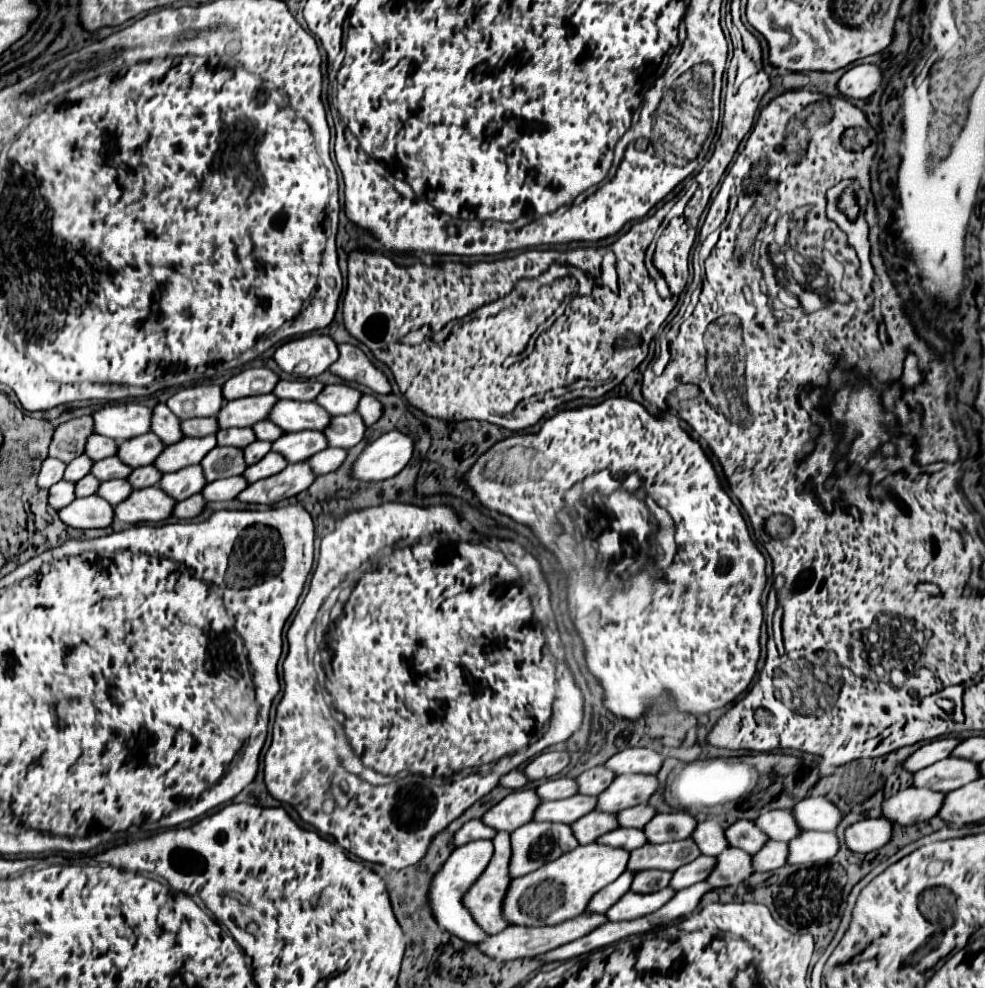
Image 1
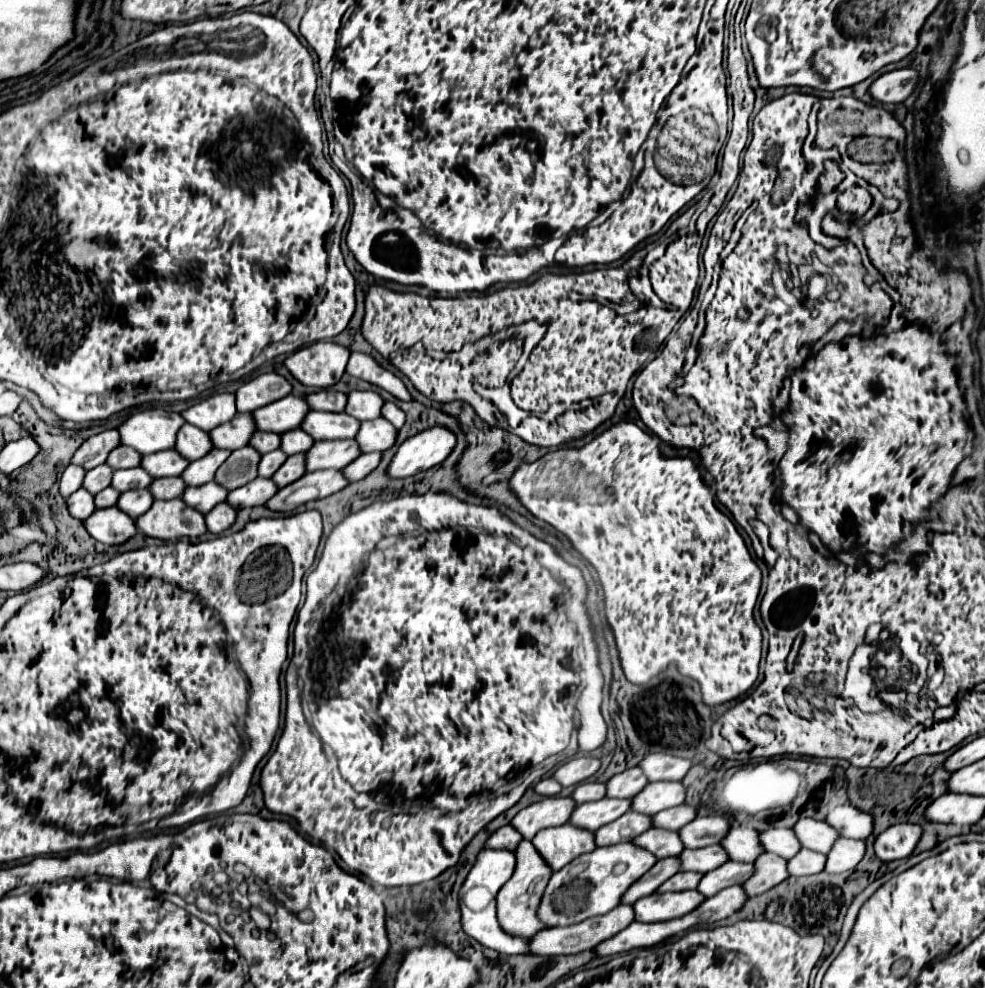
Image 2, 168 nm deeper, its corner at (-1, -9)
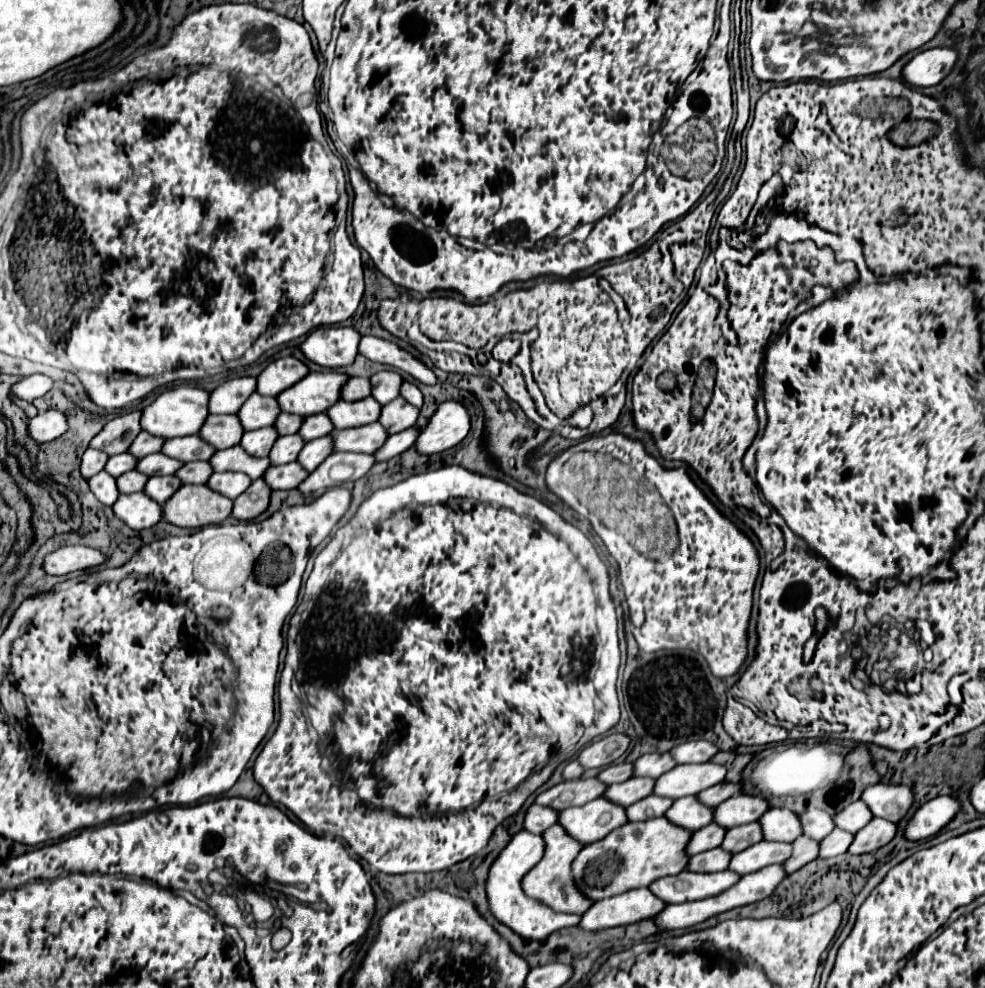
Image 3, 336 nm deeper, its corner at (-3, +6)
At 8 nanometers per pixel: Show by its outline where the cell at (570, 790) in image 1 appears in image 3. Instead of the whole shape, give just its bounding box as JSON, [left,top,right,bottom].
[599,762,633,784]

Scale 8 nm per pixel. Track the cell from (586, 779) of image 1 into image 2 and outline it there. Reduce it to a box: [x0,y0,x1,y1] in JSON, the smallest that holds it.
[605,767,647,799]

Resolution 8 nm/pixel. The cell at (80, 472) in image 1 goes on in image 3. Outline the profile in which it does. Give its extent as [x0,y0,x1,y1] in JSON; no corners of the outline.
[105,452,139,478]

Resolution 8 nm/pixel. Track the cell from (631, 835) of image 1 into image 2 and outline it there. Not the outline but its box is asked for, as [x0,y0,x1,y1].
[633,829,683,859]

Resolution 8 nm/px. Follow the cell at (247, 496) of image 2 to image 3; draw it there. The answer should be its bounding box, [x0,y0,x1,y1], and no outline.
[263,462,309,490]

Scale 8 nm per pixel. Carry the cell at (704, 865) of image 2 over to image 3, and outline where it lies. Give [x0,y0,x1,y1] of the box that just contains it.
[721,822,763,854]

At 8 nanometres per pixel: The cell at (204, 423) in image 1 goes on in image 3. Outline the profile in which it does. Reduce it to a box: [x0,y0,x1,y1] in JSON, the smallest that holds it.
[239,392,281,430]

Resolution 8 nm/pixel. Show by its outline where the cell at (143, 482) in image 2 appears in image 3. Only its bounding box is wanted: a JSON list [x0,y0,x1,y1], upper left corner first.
[137,452,183,476]

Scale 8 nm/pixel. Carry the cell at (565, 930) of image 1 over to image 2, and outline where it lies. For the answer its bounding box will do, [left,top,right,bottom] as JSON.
[529,905,633,955]

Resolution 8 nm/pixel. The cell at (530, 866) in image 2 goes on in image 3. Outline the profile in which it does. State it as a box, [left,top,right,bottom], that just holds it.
[523,824,593,914]

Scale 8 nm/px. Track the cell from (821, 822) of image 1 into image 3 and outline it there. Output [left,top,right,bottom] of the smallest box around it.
[861,784,915,822]

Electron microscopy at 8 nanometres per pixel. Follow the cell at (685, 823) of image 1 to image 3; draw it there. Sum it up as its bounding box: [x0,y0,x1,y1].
[715,794,769,828]

